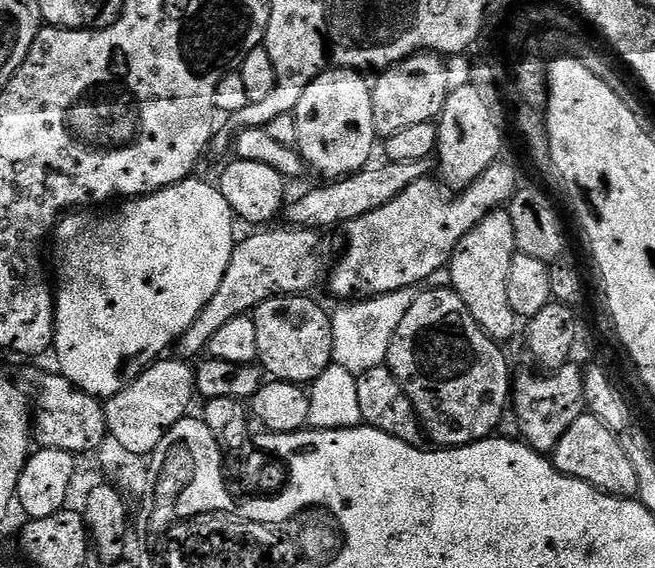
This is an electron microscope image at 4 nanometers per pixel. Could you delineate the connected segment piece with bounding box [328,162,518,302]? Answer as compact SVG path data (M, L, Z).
M504 163L492 164L469 188L459 189L455 194L449 194L435 179L419 180L414 182L414 186L406 186L403 194L392 202L386 202L386 206L378 206L378 210L370 210L370 214L362 214L362 218L350 221L346 226L348 241L344 244L344 257L328 280L329 290L341 296L341 301L348 302L353 298L371 298L423 285L430 274L451 261L458 242L462 242L462 238L466 238L466 234L470 234L470 230L474 230L474 226L478 226L488 213L503 209L518 190L515 170Z

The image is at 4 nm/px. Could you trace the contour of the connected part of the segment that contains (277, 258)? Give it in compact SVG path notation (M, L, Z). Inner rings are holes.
M283 226L284 228L269 227L267 230L256 230L253 236L248 236L239 241L232 250L230 266L226 266L226 274L222 274L222 282L218 285L218 290L210 302L194 318L192 325L182 333L179 340L175 341L175 355L185 362L195 361L203 357L208 351L210 338L239 316L247 316L262 302L266 302L275 296L298 296L311 293L312 287L320 280L320 271L324 268L324 260L320 257L320 236L319 231L311 228L298 228L295 226Z

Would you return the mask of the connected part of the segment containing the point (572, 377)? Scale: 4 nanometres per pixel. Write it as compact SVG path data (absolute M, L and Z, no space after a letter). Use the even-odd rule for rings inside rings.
M569 362L540 375L544 376L535 376L532 372L515 373L510 393L510 412L516 415L523 443L535 452L551 454L558 442L562 442L562 434L566 434L566 430L570 430L570 426L585 415L584 372L576 362Z

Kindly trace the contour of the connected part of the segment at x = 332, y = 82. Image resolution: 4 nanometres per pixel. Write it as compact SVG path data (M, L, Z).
M328 68L320 73L298 98L294 113L298 126L296 148L305 165L325 181L352 176L369 167L372 147L378 144L374 126L372 84L364 81L359 71L351 68Z

